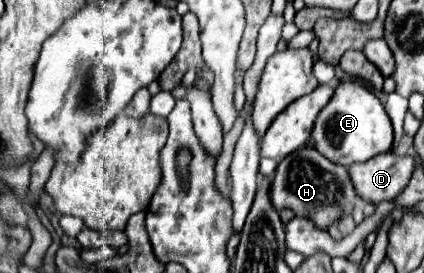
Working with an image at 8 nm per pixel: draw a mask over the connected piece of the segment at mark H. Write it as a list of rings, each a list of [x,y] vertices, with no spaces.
[[[303,146],[279,162],[271,186],[271,202],[277,210],[289,208],[299,216],[313,220],[321,230],[329,230],[329,224],[333,224],[337,216],[345,216],[345,212],[351,214],[357,200],[359,196],[349,180],[347,168],[327,160],[313,146]]]

